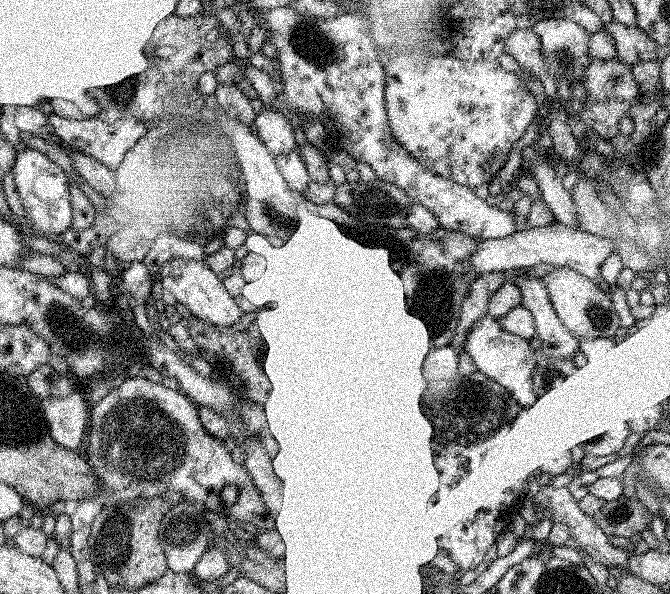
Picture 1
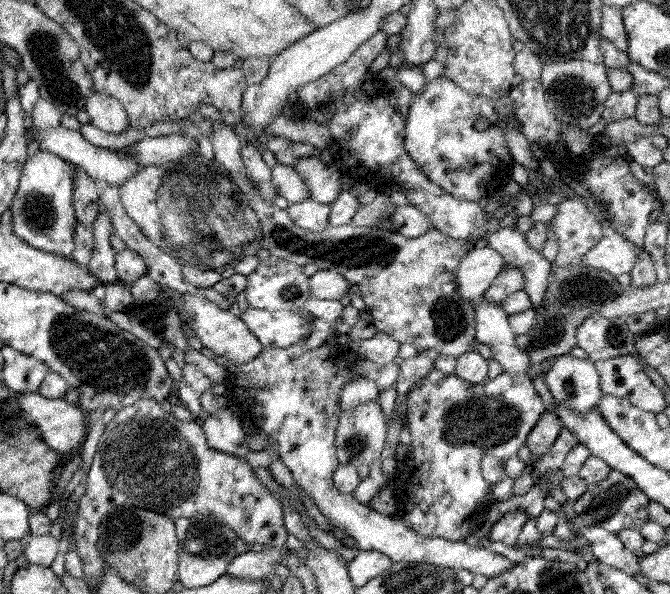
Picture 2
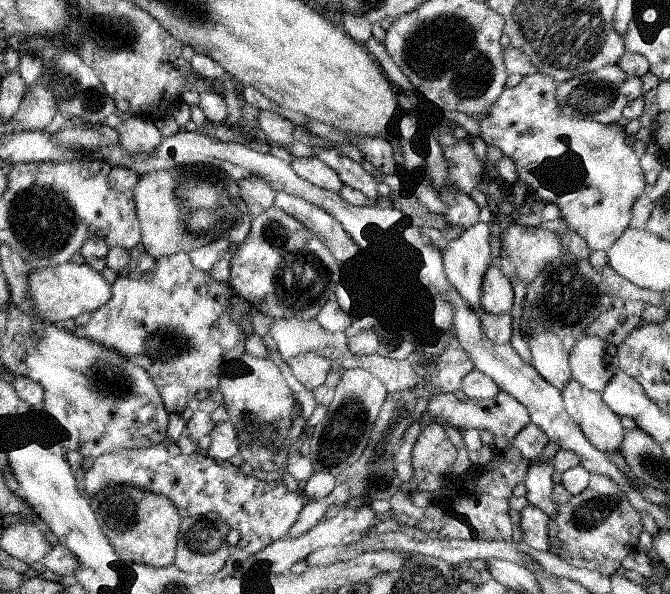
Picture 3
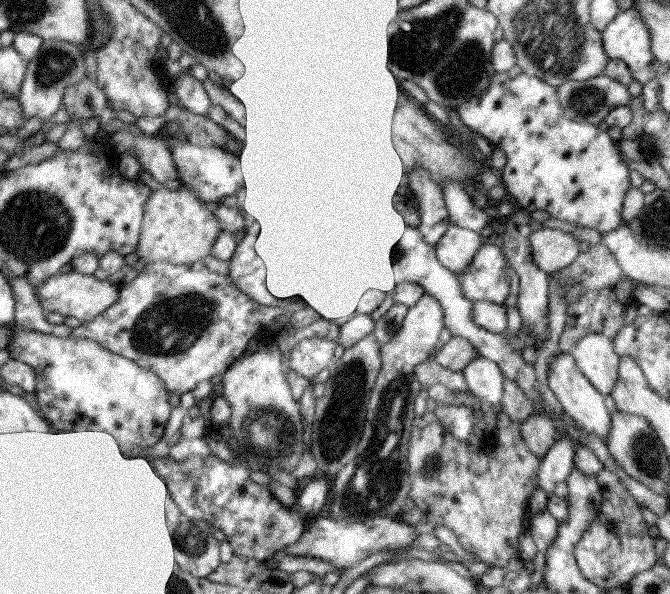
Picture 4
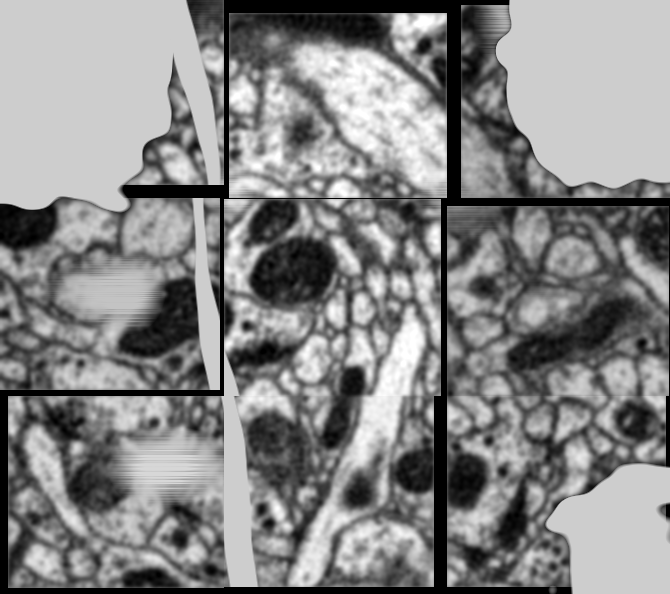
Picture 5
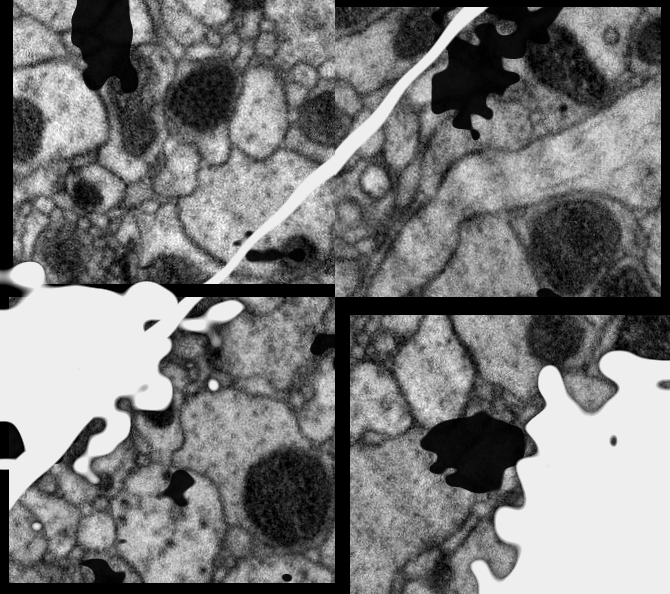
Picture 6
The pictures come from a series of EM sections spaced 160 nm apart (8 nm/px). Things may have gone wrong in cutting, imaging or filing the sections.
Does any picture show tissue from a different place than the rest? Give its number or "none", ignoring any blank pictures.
6

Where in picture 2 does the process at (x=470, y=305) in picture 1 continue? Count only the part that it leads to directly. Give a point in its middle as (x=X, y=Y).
(x=511, y=281)

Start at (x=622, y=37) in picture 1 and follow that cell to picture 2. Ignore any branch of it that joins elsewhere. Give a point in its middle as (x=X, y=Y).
(x=645, y=82)

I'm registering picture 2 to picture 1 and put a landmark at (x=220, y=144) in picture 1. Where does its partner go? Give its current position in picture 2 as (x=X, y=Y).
(x=237, y=191)

